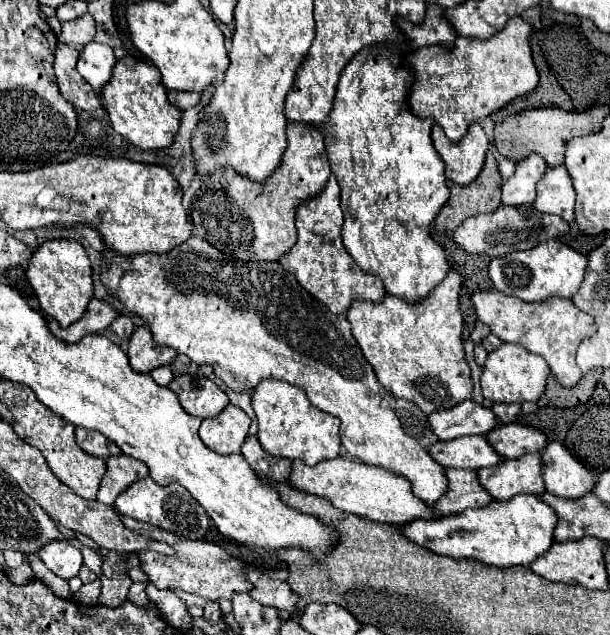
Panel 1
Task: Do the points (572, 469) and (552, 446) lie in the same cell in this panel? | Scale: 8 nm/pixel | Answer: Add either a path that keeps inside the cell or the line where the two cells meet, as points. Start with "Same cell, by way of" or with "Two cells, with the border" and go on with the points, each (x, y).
Same cell, by way of (562, 458)

